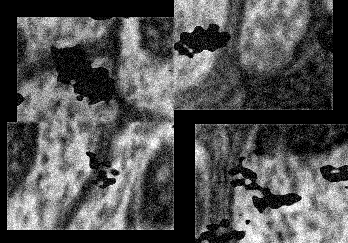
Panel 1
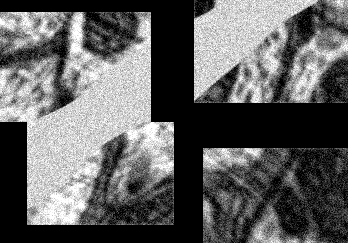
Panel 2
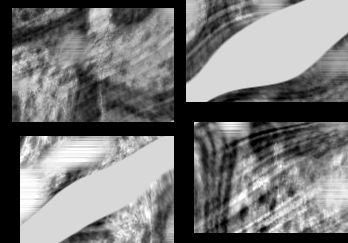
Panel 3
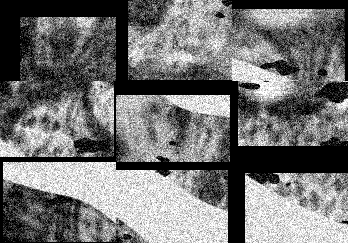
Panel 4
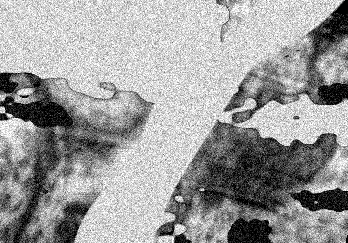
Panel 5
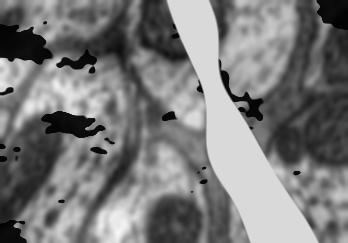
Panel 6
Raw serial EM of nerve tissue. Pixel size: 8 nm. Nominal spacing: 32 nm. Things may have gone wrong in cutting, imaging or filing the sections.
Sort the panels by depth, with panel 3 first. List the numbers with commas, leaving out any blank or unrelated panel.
3, 1, 2, 4, 5, 6

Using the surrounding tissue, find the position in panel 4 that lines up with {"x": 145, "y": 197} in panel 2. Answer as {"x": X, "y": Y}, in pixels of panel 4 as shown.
{"x": 75, "y": 60}

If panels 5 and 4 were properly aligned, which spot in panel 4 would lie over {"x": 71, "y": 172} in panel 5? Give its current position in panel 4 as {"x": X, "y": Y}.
{"x": 234, "y": 48}

